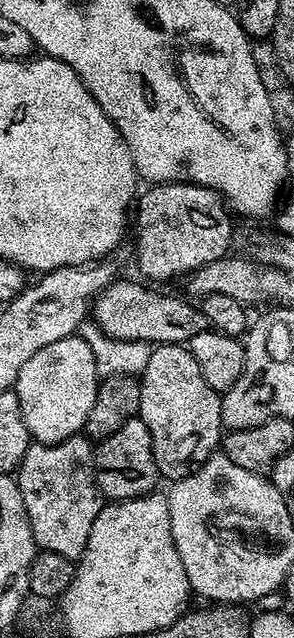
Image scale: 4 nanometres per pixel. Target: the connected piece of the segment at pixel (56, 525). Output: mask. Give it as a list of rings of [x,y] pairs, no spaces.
[[[75,435],[55,445],[30,444],[28,451],[24,451],[24,459],[18,464],[16,480],[20,487],[20,495],[24,499],[24,511],[28,511],[28,523],[32,527],[35,546],[37,546],[39,550],[55,553],[56,555],[64,555],[64,559],[77,562],[84,551],[84,547],[88,543],[88,535],[92,535],[92,523],[96,523],[96,515],[100,515],[104,504],[103,495],[98,489],[98,480],[94,477],[94,449],[92,448],[91,440],[85,435]]]

